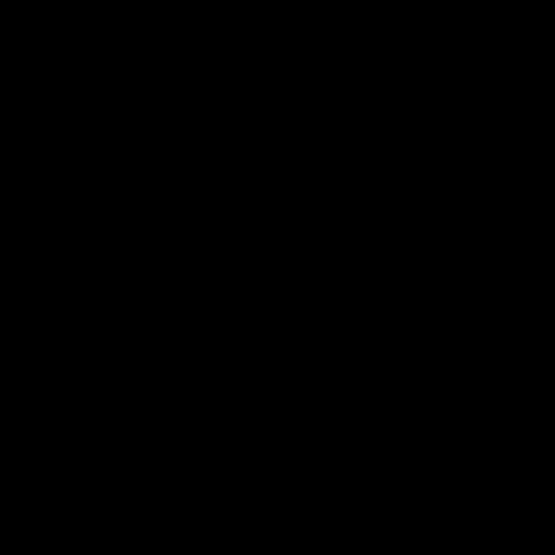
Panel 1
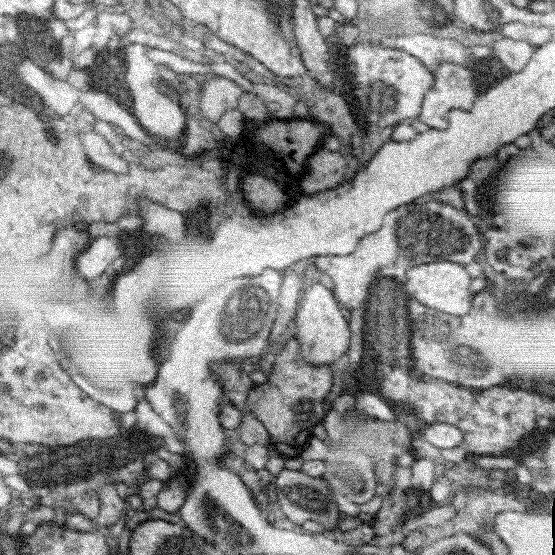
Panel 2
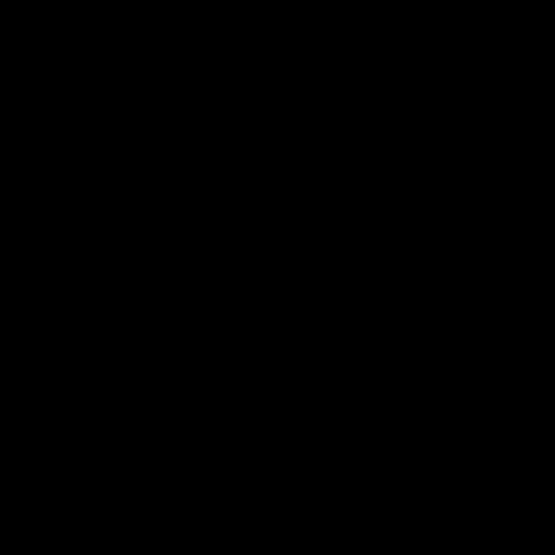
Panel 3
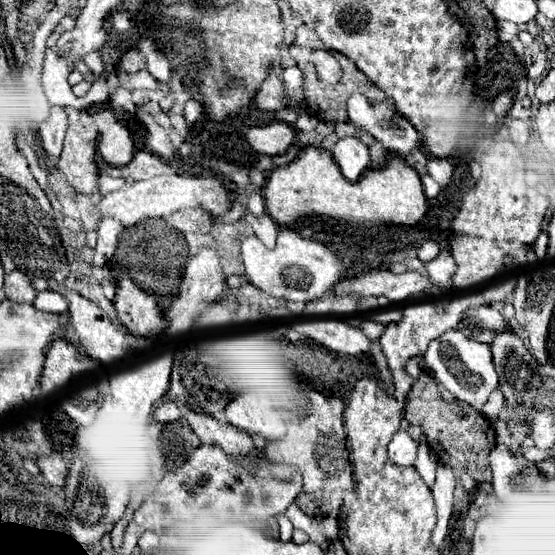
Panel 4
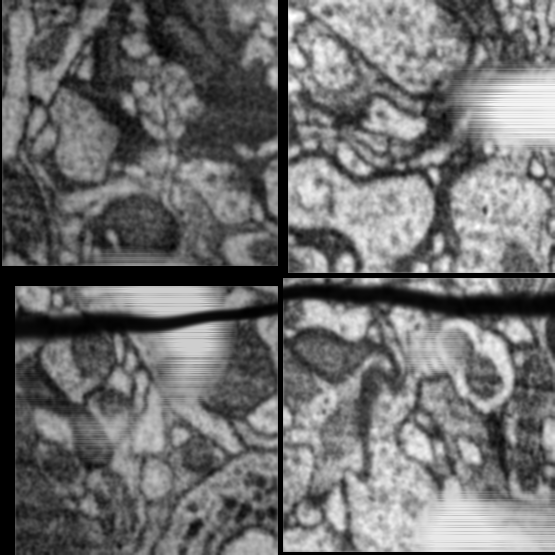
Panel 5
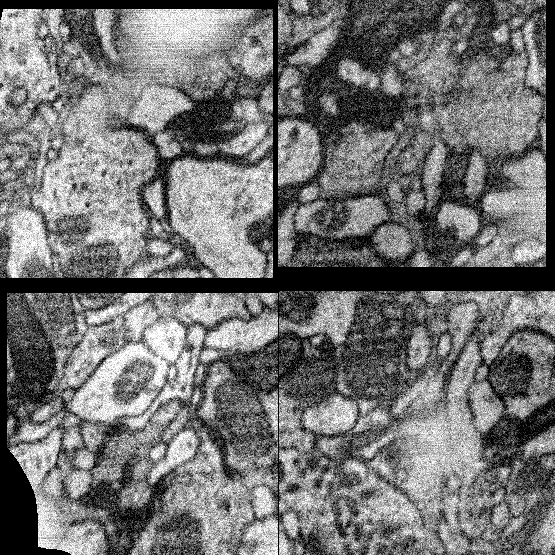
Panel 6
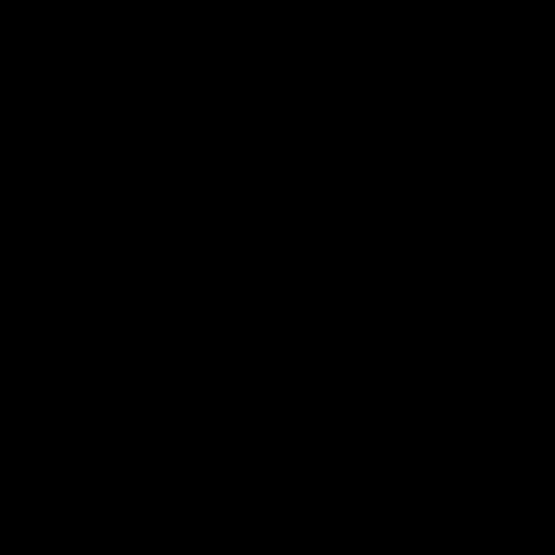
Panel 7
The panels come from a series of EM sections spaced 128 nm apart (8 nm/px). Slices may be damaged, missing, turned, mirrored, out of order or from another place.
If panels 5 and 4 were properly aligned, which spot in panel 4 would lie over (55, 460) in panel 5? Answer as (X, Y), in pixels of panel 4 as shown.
(32, 436)

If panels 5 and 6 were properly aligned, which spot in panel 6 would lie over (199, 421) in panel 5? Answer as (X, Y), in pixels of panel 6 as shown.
(406, 423)

